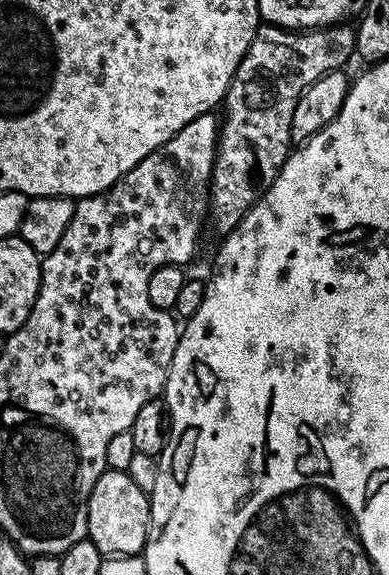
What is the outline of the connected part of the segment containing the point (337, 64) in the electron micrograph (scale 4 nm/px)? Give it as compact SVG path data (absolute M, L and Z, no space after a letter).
M262 23L247 46L247 54L239 62L229 83L223 101L225 117L219 120L217 157L209 183L208 223L220 234L228 234L239 226L239 222L253 209L255 202L269 189L279 170L287 162L295 141L291 134L291 118L295 118L295 106L299 98L317 81L329 72L340 72L357 51L357 34L348 23L330 24L324 28L294 30L279 28L275 24Z

